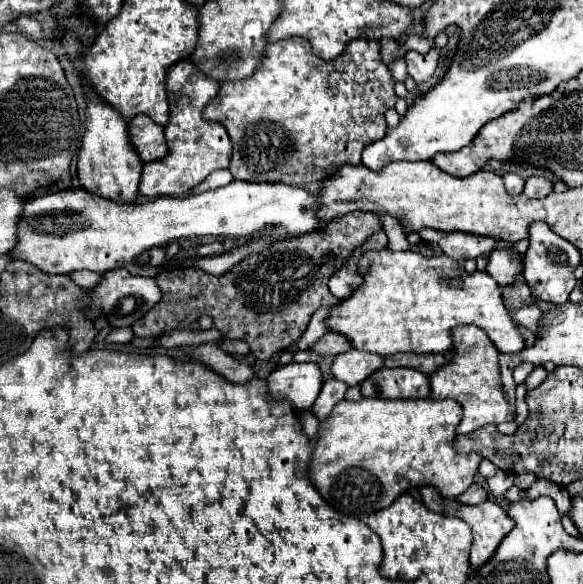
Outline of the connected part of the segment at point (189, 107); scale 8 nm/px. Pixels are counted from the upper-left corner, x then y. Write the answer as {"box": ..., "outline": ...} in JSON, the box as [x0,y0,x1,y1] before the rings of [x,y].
{"box":[139,60,231,196],"outline":[[[181,60],[167,70],[167,100],[169,100],[169,122],[165,126],[165,140],[169,154],[163,160],[143,166],[143,176],[139,184],[141,196],[185,196],[191,188],[203,182],[211,172],[229,168],[231,160],[231,140],[227,130],[217,122],[205,122],[201,110],[219,92],[219,82],[203,76],[193,62]]]}

